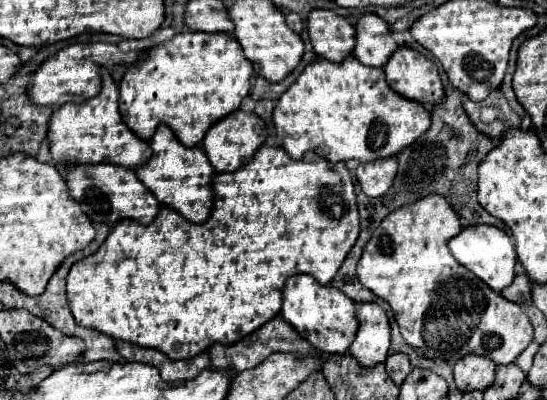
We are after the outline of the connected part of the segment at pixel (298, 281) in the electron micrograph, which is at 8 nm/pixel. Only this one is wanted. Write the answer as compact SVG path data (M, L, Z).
M297 274L287 278L283 288L281 316L319 352L323 354L345 354L353 334L357 330L355 302L333 286L323 286L309 274Z

